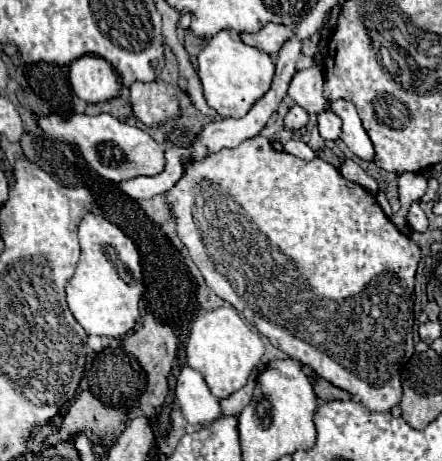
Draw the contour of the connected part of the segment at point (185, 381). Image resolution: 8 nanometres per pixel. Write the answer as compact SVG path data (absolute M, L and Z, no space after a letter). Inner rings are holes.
M183 367L175 387L177 405L183 411L183 417L191 425L207 425L221 417L219 399L211 395L201 373L195 373L191 367Z

